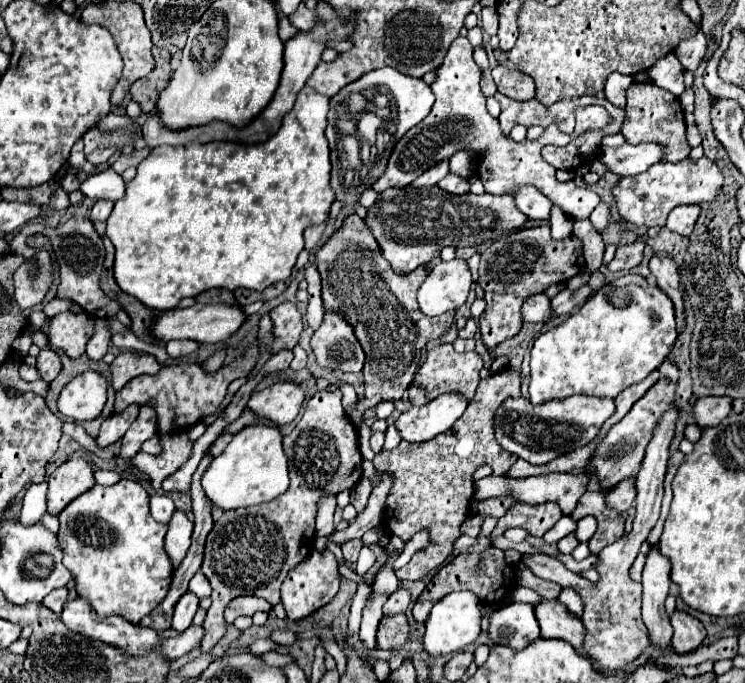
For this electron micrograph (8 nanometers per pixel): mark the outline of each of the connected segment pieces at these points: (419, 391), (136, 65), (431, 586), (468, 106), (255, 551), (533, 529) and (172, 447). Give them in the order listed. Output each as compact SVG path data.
M440 343L428 351L424 365L416 373L416 377L408 389L408 399L412 401L412 405L424 405L424 403L436 399L438 395L442 395L446 391L462 391L468 399L472 399L476 385L480 381L480 369L482 367L484 367L482 357L476 351L458 353L458 351L454 351L452 343Z
M102 1L102 3L90 3L86 5L86 9L82 11L82 19L86 23L98 23L104 25L106 29L110 29L110 33L114 35L114 41L118 43L120 55L124 59L124 77L122 81L116 85L116 89L112 91L112 103L116 107L122 107L128 89L134 81L138 81L140 77L146 77L152 69L154 69L154 59L152 59L152 41L150 41L150 31L144 23L144 11L138 3L132 1Z
M488 547L486 551L480 551L480 553L478 553L478 551L460 553L460 555L456 555L448 565L444 565L444 567L434 575L434 579L428 583L428 587L424 589L424 593L418 597L418 601L416 601L412 613L414 613L414 619L416 619L418 623L424 623L424 619L426 619L428 613L430 613L430 609L432 609L444 595L448 595L448 593L452 593L452 591L464 591L464 589L474 591L474 593L480 597L480 601L482 601L484 605L498 605L498 603L510 599L516 587L518 587L518 573L516 573L516 569L514 569L510 563L506 563L502 549Z
M456 37L444 57L444 63L436 69L436 79L430 85L436 103L428 117L418 123L412 131L408 131L392 151L392 157L388 159L388 169L380 181L372 187L376 193L382 193L388 187L408 187L420 173L428 171L432 165L450 159L460 149L468 151L472 165L476 165L476 175L482 179L486 193L492 195L504 195L504 193L516 193L524 185L536 187L554 203L560 205L560 209L572 217L572 219L588 219L592 209L600 203L600 197L586 187L578 187L576 183L562 183L556 179L556 169L548 165L540 151L548 143L564 143L564 133L556 127L548 127L544 135L536 141L512 141L506 137L500 129L500 123L496 117L492 117L486 109L486 97L480 91L480 67L476 65L472 57L474 49L466 37Z
M318 391L290 435L284 437L290 463L290 487L274 501L254 509L224 511L208 535L202 573L212 585L212 605L204 619L202 653L208 653L226 631L224 607L238 595L264 597L270 605L280 601L280 585L286 573L312 549L318 501L352 489L362 479L362 455L358 429L342 407L342 391Z
M546 502L542 505L522 505L514 503L506 511L504 517L500 517L496 529L490 535L490 541L496 541L506 533L510 527L522 527L534 537L542 537L548 529L556 525L556 521L562 517L562 511L557 503Z
M184 431L160 433L160 445L162 445L162 451L158 455L148 455L140 451L132 459L132 463L152 479L154 489L160 489L160 483L168 475L176 473L190 459L194 441Z

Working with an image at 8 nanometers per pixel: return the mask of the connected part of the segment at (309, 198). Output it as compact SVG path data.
M302 87L298 93L296 105L290 113L284 115L282 127L264 143L232 143L232 141L214 141L206 145L184 145L184 147L156 147L152 153L138 165L138 175L126 183L126 195L114 203L114 211L108 219L106 235L116 247L116 261L114 261L114 277L122 291L134 295L144 305L168 311L178 305L182 297L196 297L198 293L206 289L218 289L226 287L234 291L236 287L246 287L254 291L264 291L272 283L284 281L290 277L292 267L296 263L298 253L304 249L304 229L310 225L320 225L326 221L326 215L330 211L330 205L334 201L334 193L330 189L330 149L328 139L324 135L328 125L328 111L330 111L330 99L326 95L320 95L312 87Z

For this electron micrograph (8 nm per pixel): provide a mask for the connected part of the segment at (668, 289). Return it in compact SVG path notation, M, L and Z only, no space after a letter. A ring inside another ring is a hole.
M654 255L650 259L650 271L656 277L656 285L674 301L676 307L676 325L686 325L686 313L684 313L684 297L680 289L680 275L678 267L672 257L658 257Z

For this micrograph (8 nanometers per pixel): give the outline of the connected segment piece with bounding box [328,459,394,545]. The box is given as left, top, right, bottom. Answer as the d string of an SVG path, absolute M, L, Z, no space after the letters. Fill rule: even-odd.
M364 459L364 475L368 479L376 477L376 485L372 487L372 493L370 493L370 499L368 499L368 505L366 509L356 517L354 523L350 523L350 527L346 531L336 531L332 533L328 539L342 545L344 541L348 539L354 539L354 537L362 537L366 531L378 527L382 523L382 517L384 517L384 507L386 507L386 497L394 485L394 477L388 475L388 473L380 473L374 469L374 463Z

